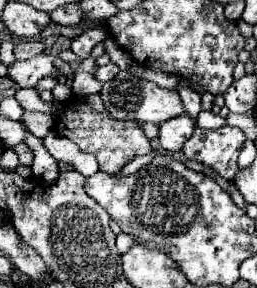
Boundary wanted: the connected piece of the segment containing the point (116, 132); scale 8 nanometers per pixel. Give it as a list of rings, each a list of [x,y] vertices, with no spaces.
[[[73,96],[69,102],[65,102],[65,108],[61,110],[59,118],[55,120],[55,132],[73,140],[81,152],[93,154],[99,162],[99,170],[107,174],[117,174],[127,162],[131,162],[137,156],[147,156],[151,154],[151,144],[149,138],[143,134],[141,126],[137,122],[119,122],[109,116],[107,110],[101,114],[89,110],[83,104],[83,98]]]

